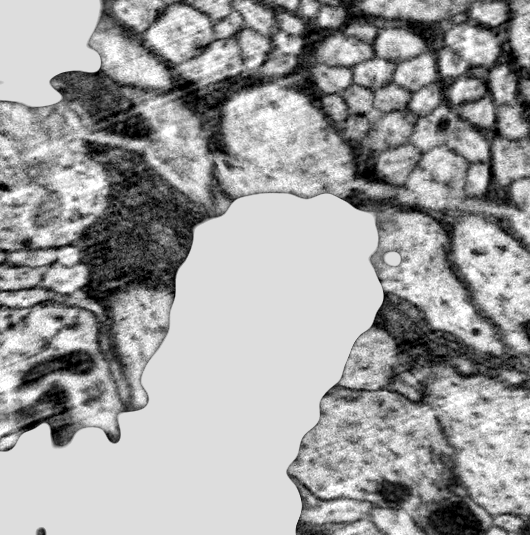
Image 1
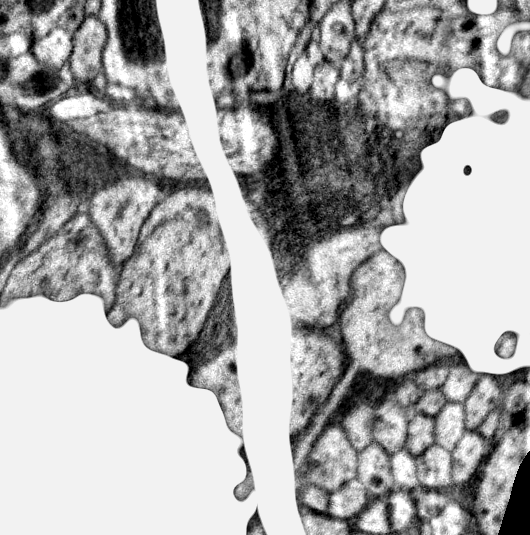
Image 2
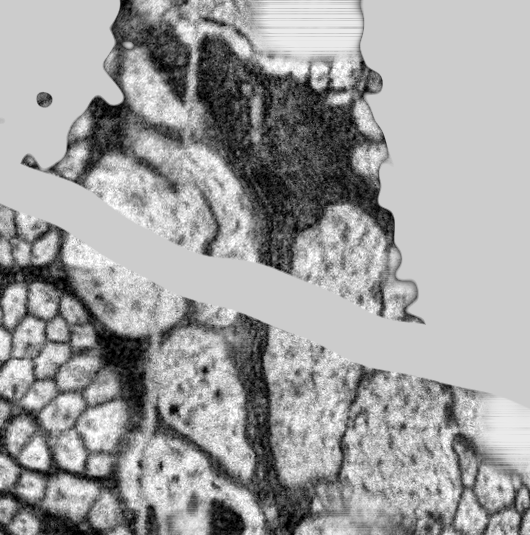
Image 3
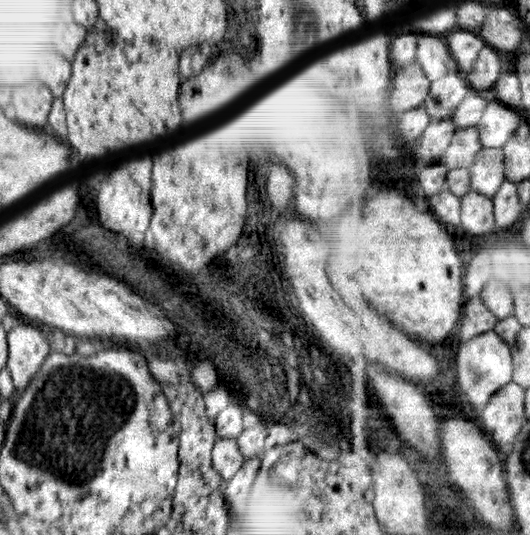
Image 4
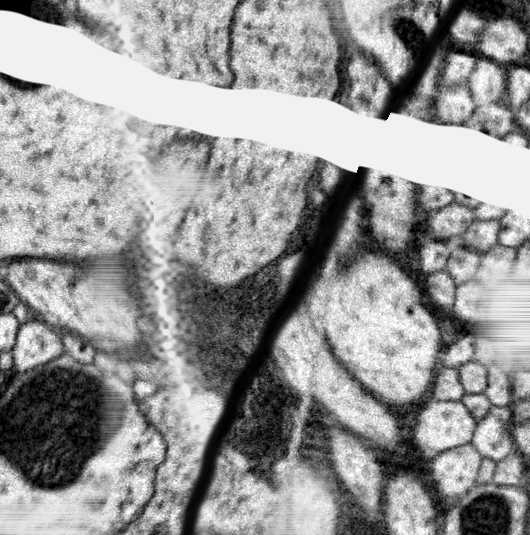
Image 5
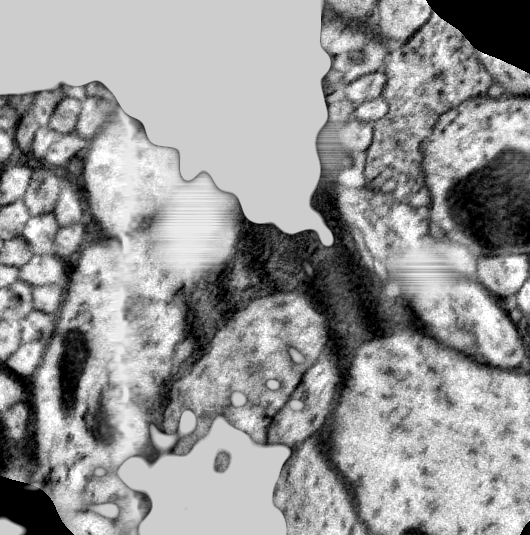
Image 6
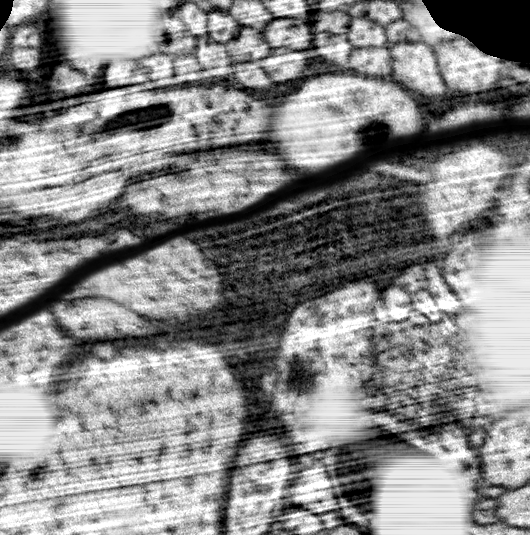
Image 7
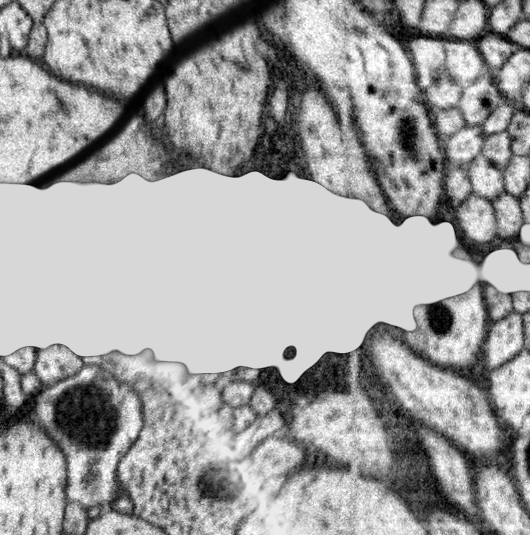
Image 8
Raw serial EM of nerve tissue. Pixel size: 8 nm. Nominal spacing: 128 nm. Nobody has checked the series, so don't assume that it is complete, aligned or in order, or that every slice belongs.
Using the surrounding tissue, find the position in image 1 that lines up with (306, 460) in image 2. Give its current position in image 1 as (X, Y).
(446, 192)

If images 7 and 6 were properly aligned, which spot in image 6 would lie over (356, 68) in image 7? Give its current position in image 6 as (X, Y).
(85, 133)

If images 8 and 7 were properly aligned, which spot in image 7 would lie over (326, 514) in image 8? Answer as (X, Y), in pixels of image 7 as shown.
(525, 232)

